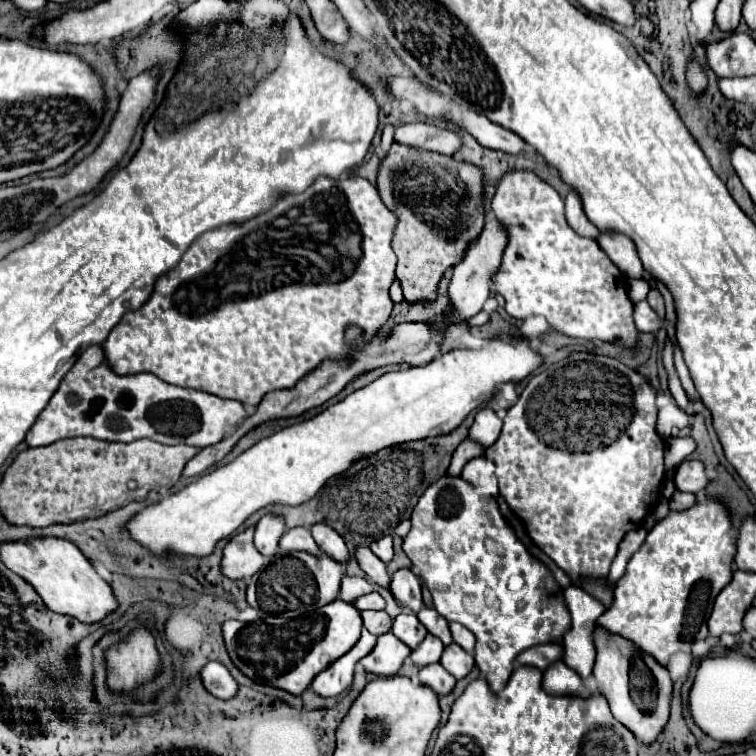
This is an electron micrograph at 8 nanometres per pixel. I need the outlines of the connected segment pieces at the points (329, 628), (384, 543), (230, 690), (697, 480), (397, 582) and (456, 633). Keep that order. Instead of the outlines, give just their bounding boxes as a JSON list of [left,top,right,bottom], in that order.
[[222,599,362,695],[370,537,394,565],[200,661,238,699],[674,461,708,493],[390,569,424,613],[450,623,476,653]]

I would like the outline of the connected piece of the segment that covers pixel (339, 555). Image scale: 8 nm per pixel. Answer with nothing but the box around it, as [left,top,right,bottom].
[310,523,350,563]

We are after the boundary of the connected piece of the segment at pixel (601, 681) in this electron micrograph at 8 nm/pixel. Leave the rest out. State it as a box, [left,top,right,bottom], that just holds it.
[594,629,672,745]

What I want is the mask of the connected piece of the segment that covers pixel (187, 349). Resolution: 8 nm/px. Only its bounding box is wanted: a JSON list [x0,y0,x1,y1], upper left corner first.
[102,177,398,407]

